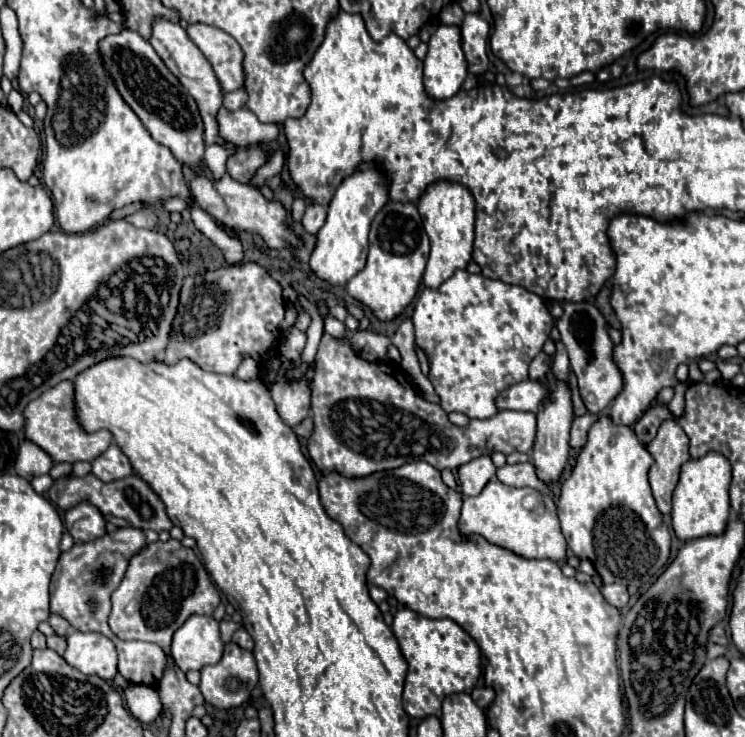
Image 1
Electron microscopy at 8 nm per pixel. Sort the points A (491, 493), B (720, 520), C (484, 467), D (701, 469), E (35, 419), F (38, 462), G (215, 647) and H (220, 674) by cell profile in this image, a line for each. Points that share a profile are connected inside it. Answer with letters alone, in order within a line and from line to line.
A
B D
C
E
F
G
H

